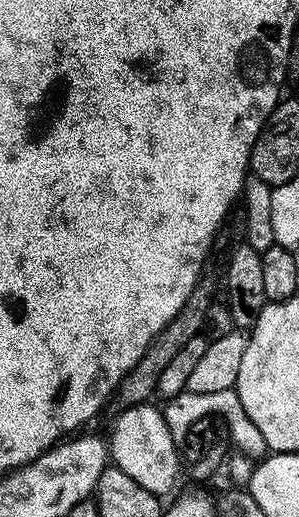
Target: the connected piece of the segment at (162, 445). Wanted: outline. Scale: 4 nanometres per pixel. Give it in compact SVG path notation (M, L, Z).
M147 402L121 409L112 434L108 436L108 454L113 465L128 474L134 482L154 495L165 496L175 486L178 472L180 476L182 458L161 409L152 405Z

